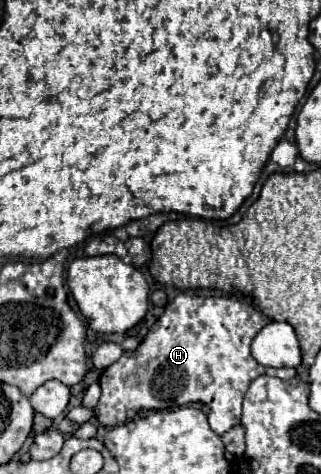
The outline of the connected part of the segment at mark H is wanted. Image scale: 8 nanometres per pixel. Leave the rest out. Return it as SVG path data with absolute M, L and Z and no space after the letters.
M178 294L172 302L166 304L164 314L162 314L162 316L154 322L154 326L148 330L148 334L146 334L146 338L142 340L142 344L140 344L134 352L124 352L122 358L120 358L118 362L114 362L110 368L106 368L106 370L102 372L102 376L100 376L102 396L100 396L98 404L94 406L94 418L96 418L96 422L98 422L100 426L108 426L108 428L110 428L110 426L118 426L120 422L126 422L130 410L132 410L132 412L142 412L142 410L166 410L166 408L186 406L186 404L198 402L198 404L206 404L206 406L210 408L210 410L208 410L207 418L208 422L210 422L210 426L212 426L212 430L214 430L216 434L224 434L228 428L240 424L240 416L242 416L242 398L244 398L244 394L246 394L250 382L252 382L256 376L260 376L260 374L274 374L274 376L278 376L278 378L292 378L292 376L296 376L296 370L294 370L294 368L266 368L266 366L258 364L258 362L252 358L252 354L250 354L250 342L252 342L252 338L256 336L256 332L260 332L260 328L264 328L264 324L266 324L266 318L264 318L258 310L254 310L250 304L240 302L240 300L234 298L234 296L196 296L196 294Z

